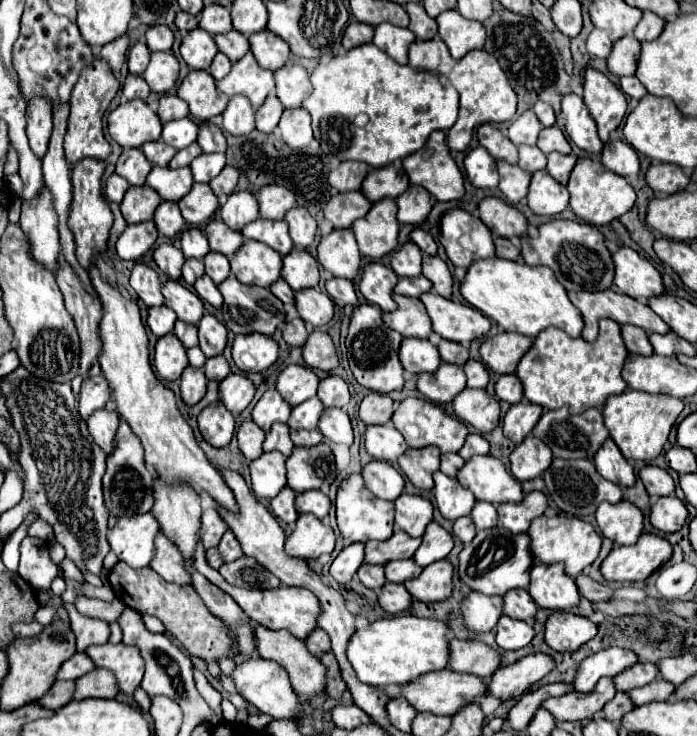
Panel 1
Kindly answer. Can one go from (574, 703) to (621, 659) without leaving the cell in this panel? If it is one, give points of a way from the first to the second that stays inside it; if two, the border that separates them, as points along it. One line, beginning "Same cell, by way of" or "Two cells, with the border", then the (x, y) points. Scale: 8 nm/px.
Two cells, with the border (572, 689), (574, 691), (577, 691), (578, 693), (589, 693), (597, 685), (597, 682), (601, 678), (609, 677), (612, 679)

